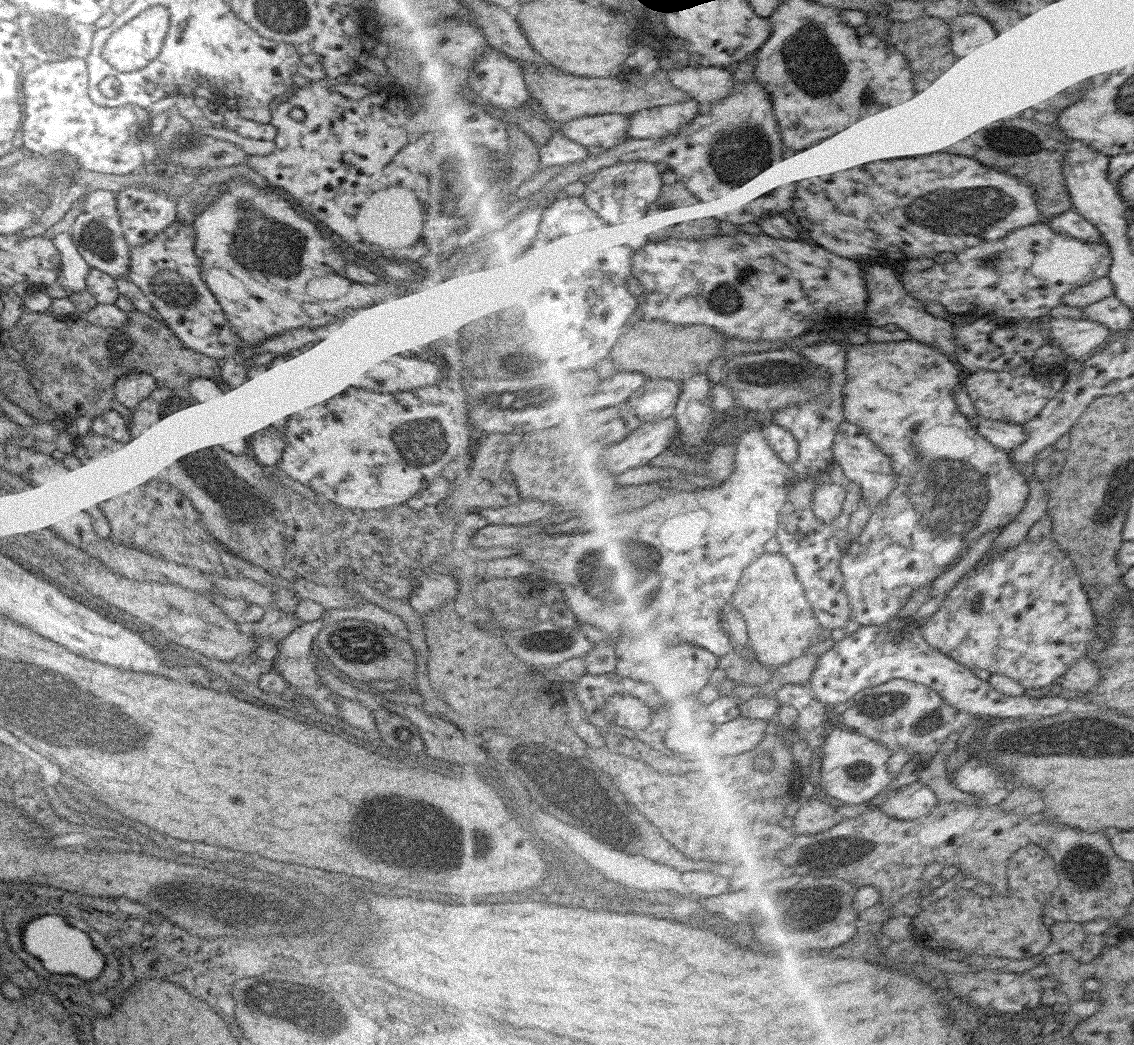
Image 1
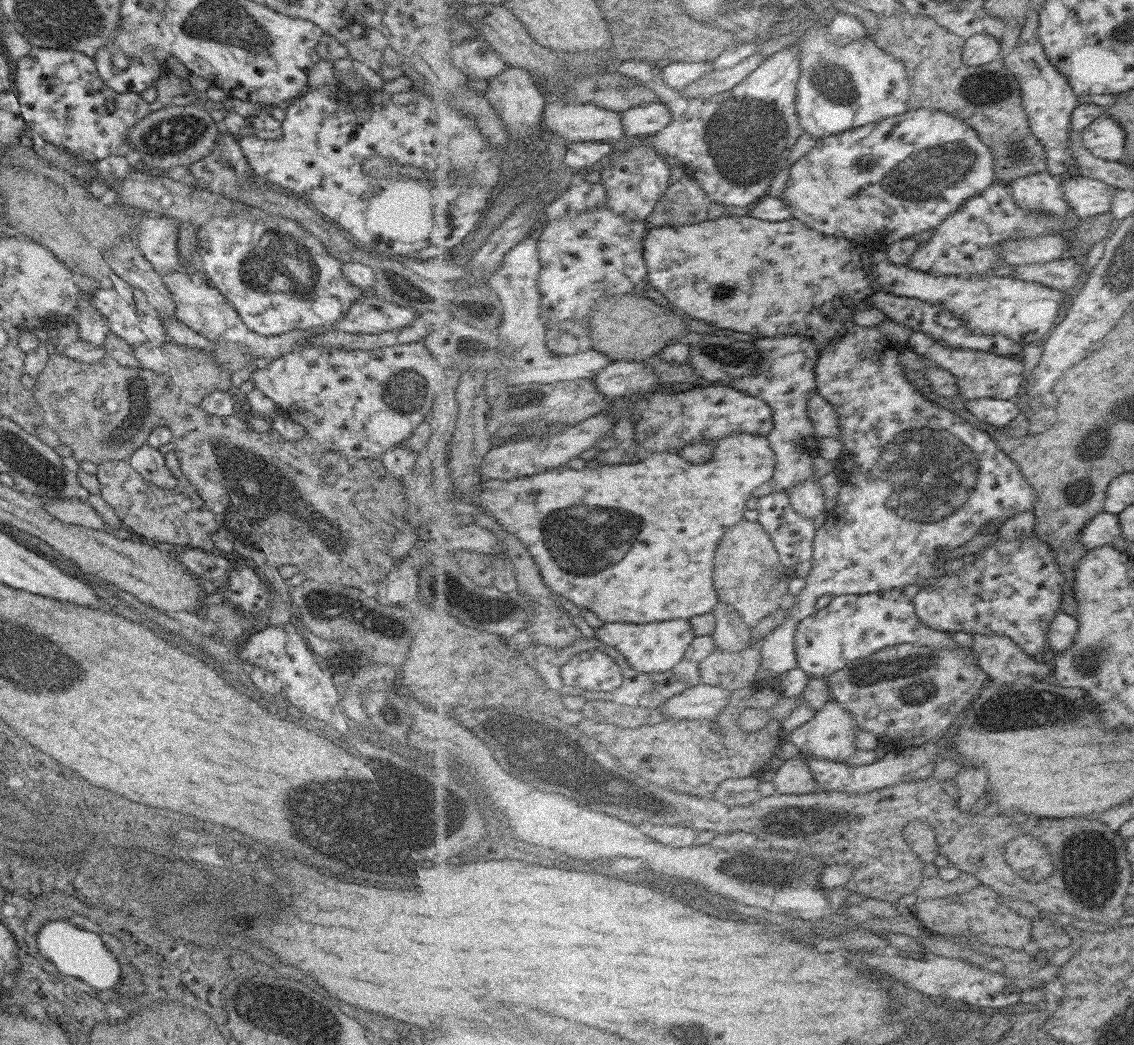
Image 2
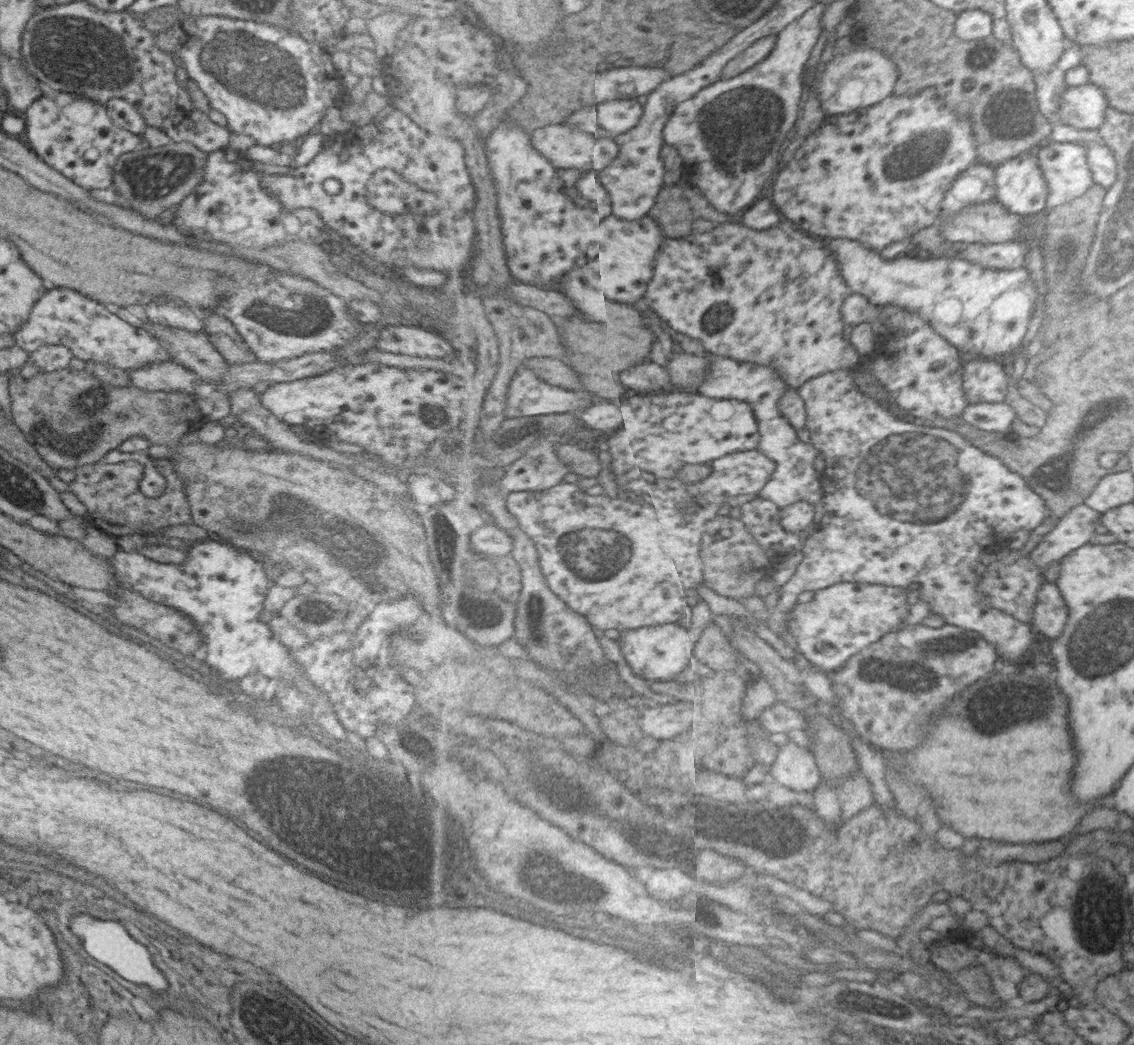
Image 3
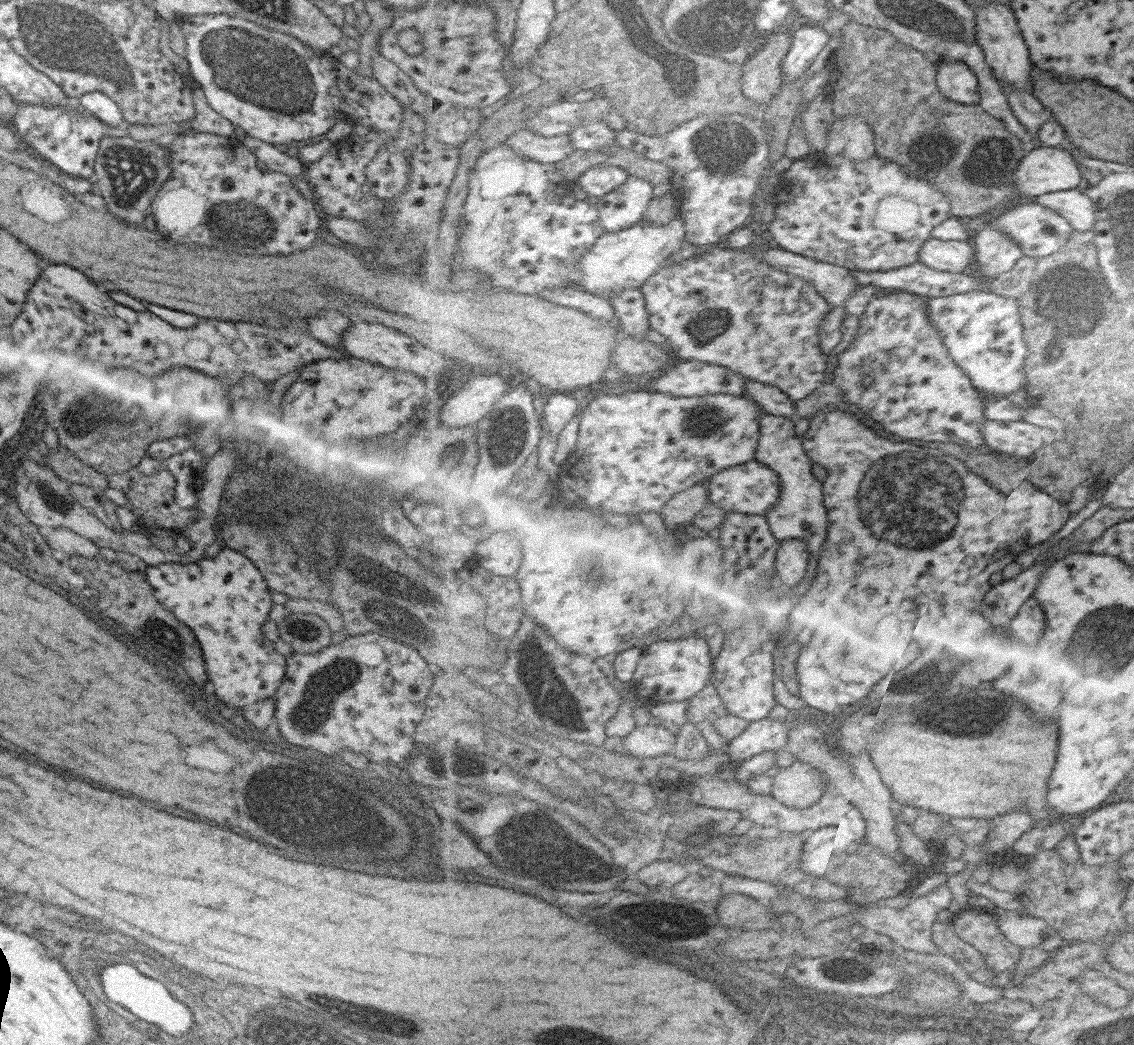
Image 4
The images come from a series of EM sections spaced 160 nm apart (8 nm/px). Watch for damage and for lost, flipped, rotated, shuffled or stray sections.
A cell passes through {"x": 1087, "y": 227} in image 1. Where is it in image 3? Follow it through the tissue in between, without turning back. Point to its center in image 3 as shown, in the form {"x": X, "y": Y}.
{"x": 1021, "y": 184}

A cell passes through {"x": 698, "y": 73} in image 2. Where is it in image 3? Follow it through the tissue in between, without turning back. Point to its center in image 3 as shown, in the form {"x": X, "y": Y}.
{"x": 627, "y": 82}

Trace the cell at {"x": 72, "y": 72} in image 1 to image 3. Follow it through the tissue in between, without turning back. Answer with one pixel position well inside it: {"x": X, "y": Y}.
{"x": 74, "y": 135}

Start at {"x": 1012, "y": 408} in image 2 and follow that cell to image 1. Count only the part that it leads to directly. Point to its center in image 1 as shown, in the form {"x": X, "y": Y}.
{"x": 1008, "y": 435}

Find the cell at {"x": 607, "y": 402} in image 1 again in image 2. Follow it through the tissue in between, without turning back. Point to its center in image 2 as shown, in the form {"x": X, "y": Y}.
{"x": 524, "y": 329}

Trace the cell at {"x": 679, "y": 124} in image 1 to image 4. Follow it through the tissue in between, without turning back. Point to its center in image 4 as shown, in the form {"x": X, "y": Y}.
{"x": 595, "y": 135}

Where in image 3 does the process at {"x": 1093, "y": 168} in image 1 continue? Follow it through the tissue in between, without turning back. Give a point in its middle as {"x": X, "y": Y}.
{"x": 1039, "y": 37}

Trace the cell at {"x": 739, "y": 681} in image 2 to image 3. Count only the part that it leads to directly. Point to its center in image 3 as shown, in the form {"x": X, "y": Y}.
{"x": 715, "y": 651}

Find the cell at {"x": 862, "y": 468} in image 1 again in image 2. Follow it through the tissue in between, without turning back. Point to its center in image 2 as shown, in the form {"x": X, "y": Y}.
{"x": 826, "y": 418}

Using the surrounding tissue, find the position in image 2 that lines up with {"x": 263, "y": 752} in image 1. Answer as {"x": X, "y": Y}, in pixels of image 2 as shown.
{"x": 250, "y": 733}

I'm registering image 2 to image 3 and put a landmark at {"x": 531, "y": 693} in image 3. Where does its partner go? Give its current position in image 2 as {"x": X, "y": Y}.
{"x": 526, "y": 687}

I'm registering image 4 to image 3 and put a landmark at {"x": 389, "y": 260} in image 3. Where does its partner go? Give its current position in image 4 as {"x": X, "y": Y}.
{"x": 369, "y": 259}

